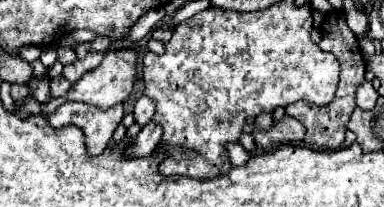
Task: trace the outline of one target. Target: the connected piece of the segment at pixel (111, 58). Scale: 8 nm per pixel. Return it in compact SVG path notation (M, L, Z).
M122 48L122 50L108 50L104 54L104 60L100 62L100 68L94 68L90 72L86 72L76 84L72 84L72 88L66 92L66 96L60 98L52 98L46 104L46 112L54 112L54 108L58 108L64 102L72 102L72 100L82 100L86 104L98 106L98 108L110 108L118 102L124 102L128 98L128 94L132 92L134 86L134 78L136 78L136 50L134 48Z

